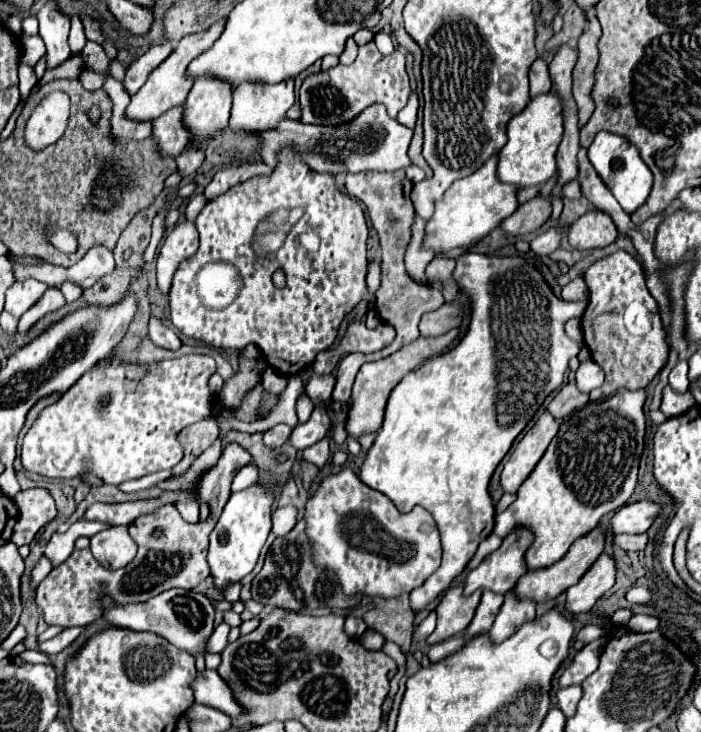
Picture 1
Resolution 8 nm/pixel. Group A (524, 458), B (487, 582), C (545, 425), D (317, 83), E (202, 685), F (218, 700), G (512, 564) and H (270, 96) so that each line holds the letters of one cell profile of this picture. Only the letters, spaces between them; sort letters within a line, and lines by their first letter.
A C
B G
D
E F
H

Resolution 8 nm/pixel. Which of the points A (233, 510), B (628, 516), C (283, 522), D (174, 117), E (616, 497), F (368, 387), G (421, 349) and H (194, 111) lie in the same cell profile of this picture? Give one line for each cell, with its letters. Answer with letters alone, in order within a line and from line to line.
A
B
C
D
E
F G
H

